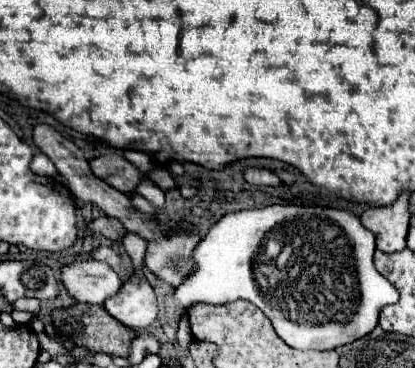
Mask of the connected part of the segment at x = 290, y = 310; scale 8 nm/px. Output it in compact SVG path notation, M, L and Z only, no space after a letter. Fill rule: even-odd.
M271 204L271 206L259 208L259 210L241 210L241 212L225 214L225 216L209 230L209 234L199 242L199 246L195 248L195 252L193 252L193 260L195 260L195 270L193 270L193 274L187 276L185 282L183 282L179 288L175 288L175 290L171 292L171 296L167 296L167 300L165 300L167 318L169 318L171 322L179 322L179 318L185 314L185 308L187 308L189 304L193 304L193 302L227 304L227 302L235 302L235 300L243 298L243 300L253 302L257 308L261 308L261 310L269 316L269 320L271 320L271 324L273 324L273 328L275 328L275 332L277 332L277 336L279 336L287 346L297 348L297 350L331 350L331 348L335 350L335 348L339 348L339 346L345 346L345 344L349 344L349 342L355 342L355 340L367 336L367 334L377 326L379 312L381 312L387 304L395 304L395 302L399 300L399 292L395 290L395 286L393 286L391 282L387 282L387 278L383 278L383 276L375 270L375 266L373 266L373 252L375 252L375 236L359 222L359 216L355 216L353 212L347 212L347 210L329 208L329 206ZM277 230L279 230L279 232L283 230L283 238L287 238L287 240L283 242L283 252L281 252L281 258L279 258L281 262L279 262L279 260L265 262L265 264L261 264L259 274L257 274L257 258L255 258L255 256L261 252L261 248L263 248L263 244L267 242L267 238L273 236L273 232L277 232Z

